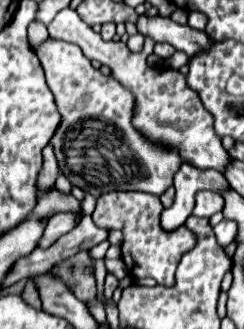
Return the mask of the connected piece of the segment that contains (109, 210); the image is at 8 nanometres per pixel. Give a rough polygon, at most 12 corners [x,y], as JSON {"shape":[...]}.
{"shape":[[110,191],[92,219],[124,233],[132,277],[172,287],[196,245],[184,225],[160,227],[158,195]]}

